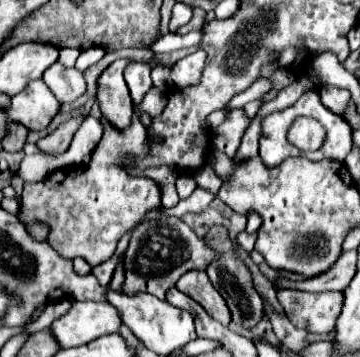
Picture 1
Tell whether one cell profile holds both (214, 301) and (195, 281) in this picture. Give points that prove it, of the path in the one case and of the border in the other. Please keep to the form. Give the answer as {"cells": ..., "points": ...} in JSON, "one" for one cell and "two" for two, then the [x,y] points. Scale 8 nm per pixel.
{"cells":"one","points":[[203,293]]}

